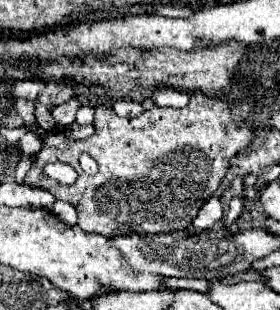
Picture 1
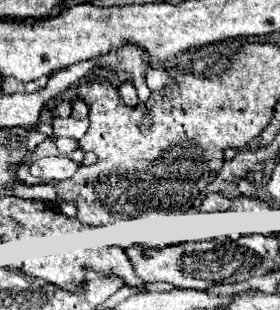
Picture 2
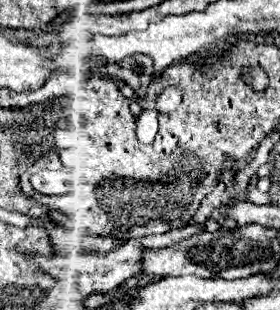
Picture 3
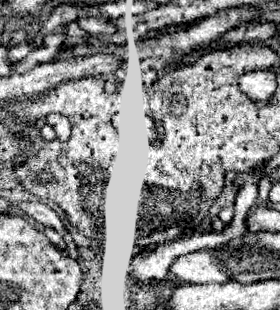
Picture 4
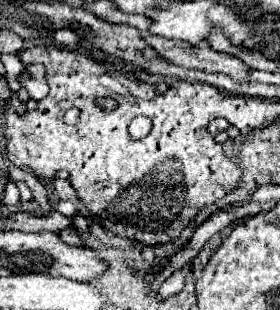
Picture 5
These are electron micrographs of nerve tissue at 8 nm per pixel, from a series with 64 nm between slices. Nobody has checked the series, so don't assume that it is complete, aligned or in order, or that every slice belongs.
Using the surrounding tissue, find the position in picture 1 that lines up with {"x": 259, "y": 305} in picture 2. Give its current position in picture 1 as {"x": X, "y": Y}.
{"x": 258, "y": 300}

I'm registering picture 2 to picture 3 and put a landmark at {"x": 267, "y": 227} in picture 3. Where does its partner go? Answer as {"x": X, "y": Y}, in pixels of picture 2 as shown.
{"x": 268, "y": 238}

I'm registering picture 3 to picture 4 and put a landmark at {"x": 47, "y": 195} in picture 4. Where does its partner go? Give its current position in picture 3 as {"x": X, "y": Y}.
{"x": 62, "y": 201}

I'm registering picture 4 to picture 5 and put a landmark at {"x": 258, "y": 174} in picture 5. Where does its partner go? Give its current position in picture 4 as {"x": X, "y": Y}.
{"x": 9, "y": 172}

